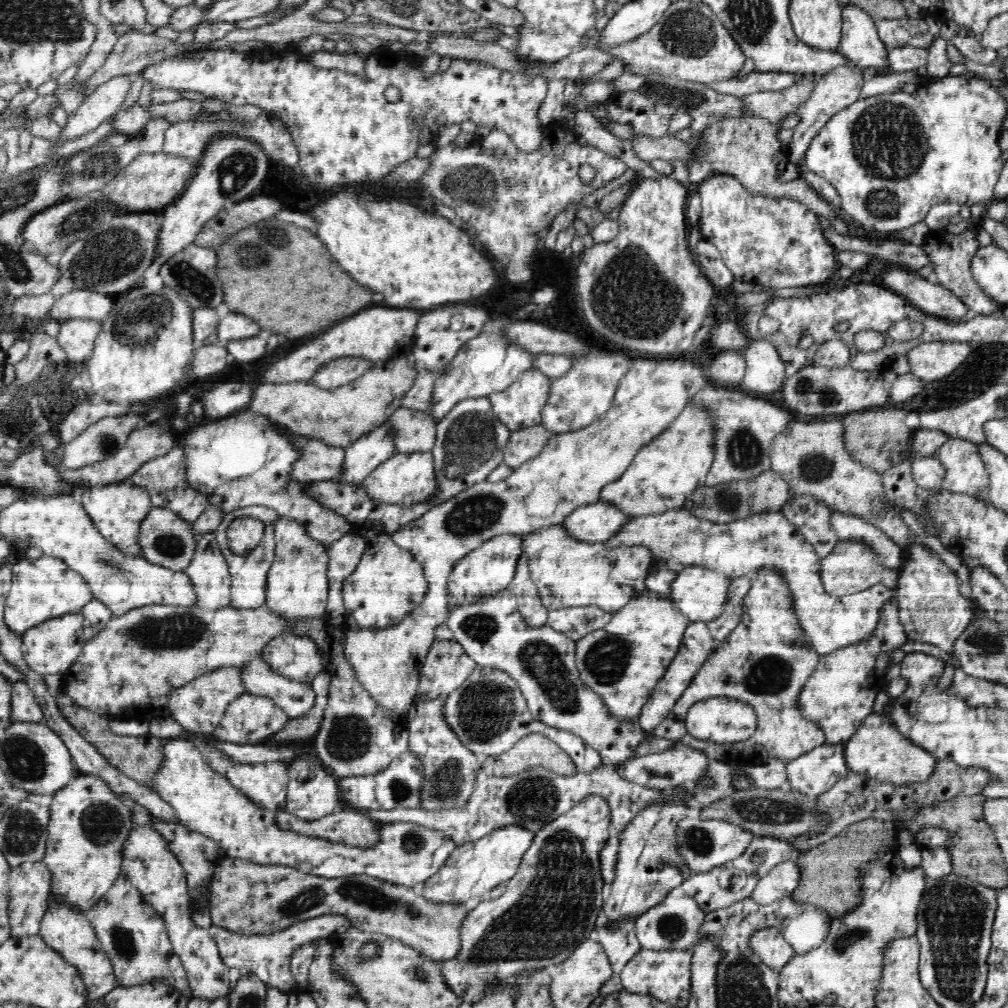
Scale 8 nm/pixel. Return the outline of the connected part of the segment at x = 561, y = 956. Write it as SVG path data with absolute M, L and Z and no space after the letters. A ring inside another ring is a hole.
M599 795L585 796L580 799L568 812L562 814L562 816L556 817L556 820L552 820L550 824L546 824L541 830L535 833L532 844L528 847L528 850L522 857L519 868L516 874L506 882L506 891L498 898L491 899L485 897L478 901L476 907L470 907L470 914L468 918L464 920L462 924L462 946L460 946L459 954L450 960L438 962L440 969L442 969L442 977L444 977L444 983L448 985L450 991L456 993L464 1003L470 1003L475 1005L479 1000L482 1000L487 989L491 983L495 981L504 981L509 977L526 970L542 970L544 968L552 968L554 965L564 962L564 959L568 959L572 952L575 952L576 948L583 944L586 940L590 939L590 934L596 928L596 920L598 920L598 914L600 909L604 906L605 889L603 886L603 878L601 875L601 866L599 861L600 849L604 846L604 843L610 838L609 828L611 826L611 812L607 800Z

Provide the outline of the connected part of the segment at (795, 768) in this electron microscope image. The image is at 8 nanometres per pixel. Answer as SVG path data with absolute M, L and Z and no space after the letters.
M823 744L787 763L787 787L816 798L849 773L844 744Z

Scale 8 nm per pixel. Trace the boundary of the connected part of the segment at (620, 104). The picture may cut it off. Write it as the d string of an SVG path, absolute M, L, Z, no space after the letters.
M638 91L616 93L604 103L608 118L618 124L630 124L636 135L674 136L676 131L688 128L692 122L687 112L654 103Z

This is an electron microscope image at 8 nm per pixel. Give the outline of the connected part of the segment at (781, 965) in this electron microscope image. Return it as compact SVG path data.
M762 928L759 932L756 932L751 937L751 951L760 957L761 962L778 973L787 966L788 960L796 954L777 928Z

